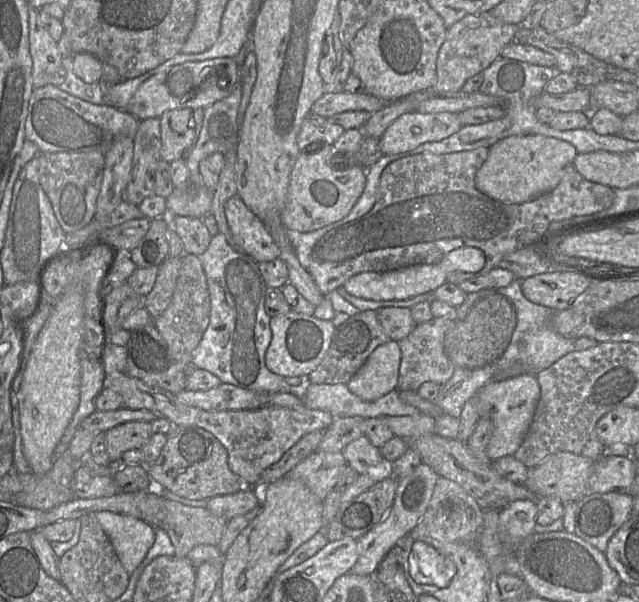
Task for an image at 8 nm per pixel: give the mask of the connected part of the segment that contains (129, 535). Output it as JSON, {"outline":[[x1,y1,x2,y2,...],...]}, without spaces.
{"outline":[[98,511,95,514,126,571,133,573,140,566,143,568,143,561,155,541,155,529,133,516,109,511]]}

